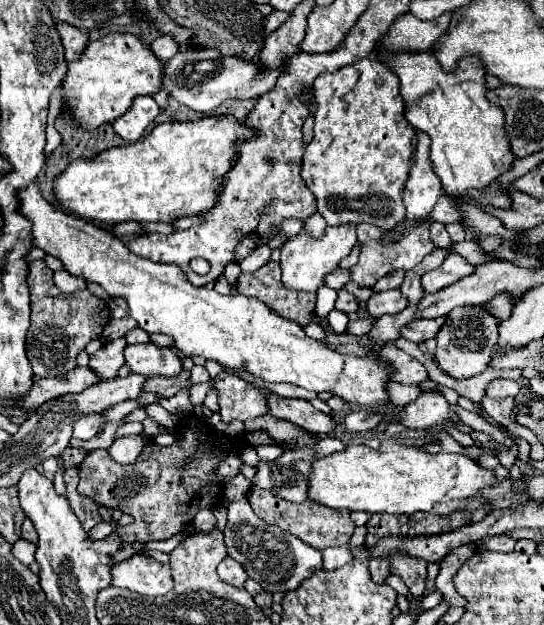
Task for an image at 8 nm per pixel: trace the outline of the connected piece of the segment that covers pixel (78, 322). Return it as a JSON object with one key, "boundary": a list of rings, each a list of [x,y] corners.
{"boundary":[[[43,260],[29,264],[27,286],[31,294],[31,326],[27,332],[27,358],[33,366],[33,374],[39,378],[61,376],[77,366],[77,354],[95,338],[101,336],[109,322],[109,306],[93,296],[89,290],[61,294],[53,284],[53,270]]]}

